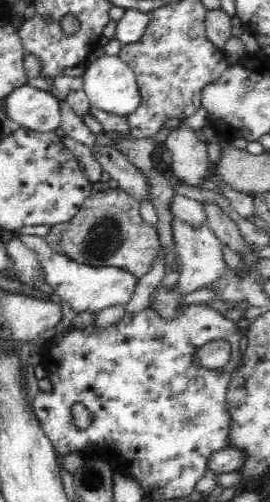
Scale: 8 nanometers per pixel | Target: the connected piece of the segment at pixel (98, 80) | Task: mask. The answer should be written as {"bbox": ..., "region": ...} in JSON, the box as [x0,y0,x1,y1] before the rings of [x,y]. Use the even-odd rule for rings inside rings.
{"bbox":[82,54,140,116],"region":[[[103,54],[85,66],[82,91],[87,95],[90,107],[97,107],[105,113],[129,116],[135,112],[140,103],[135,74],[119,56]]]}

